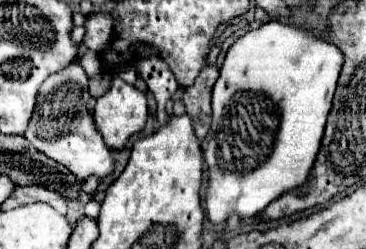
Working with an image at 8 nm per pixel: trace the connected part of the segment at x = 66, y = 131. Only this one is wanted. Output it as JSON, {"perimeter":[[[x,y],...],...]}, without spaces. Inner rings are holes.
{"perimeter":[[[79,63],[69,65],[67,69],[51,75],[43,89],[39,91],[39,101],[35,105],[35,113],[25,131],[25,137],[31,141],[35,149],[45,153],[47,157],[59,161],[79,179],[87,179],[91,175],[103,179],[113,173],[113,157],[111,149],[105,145],[101,133],[95,127],[93,115],[87,109],[89,95],[89,79]]]}

